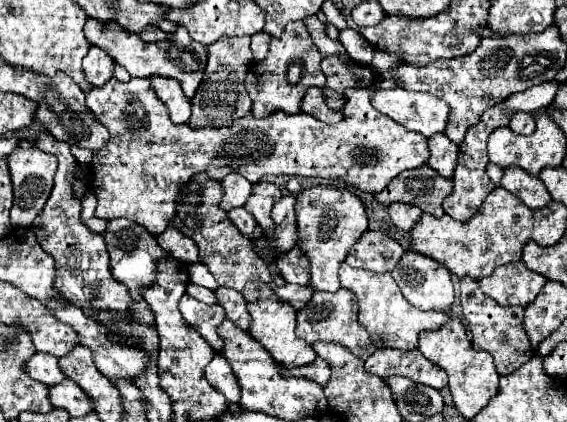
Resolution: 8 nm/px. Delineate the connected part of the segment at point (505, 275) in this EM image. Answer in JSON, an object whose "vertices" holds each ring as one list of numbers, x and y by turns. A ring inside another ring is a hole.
{"vertices":[[521,261,501,265,491,277,479,281,485,295,495,299,499,305,529,305,541,287,547,283,545,277,525,269]]}

